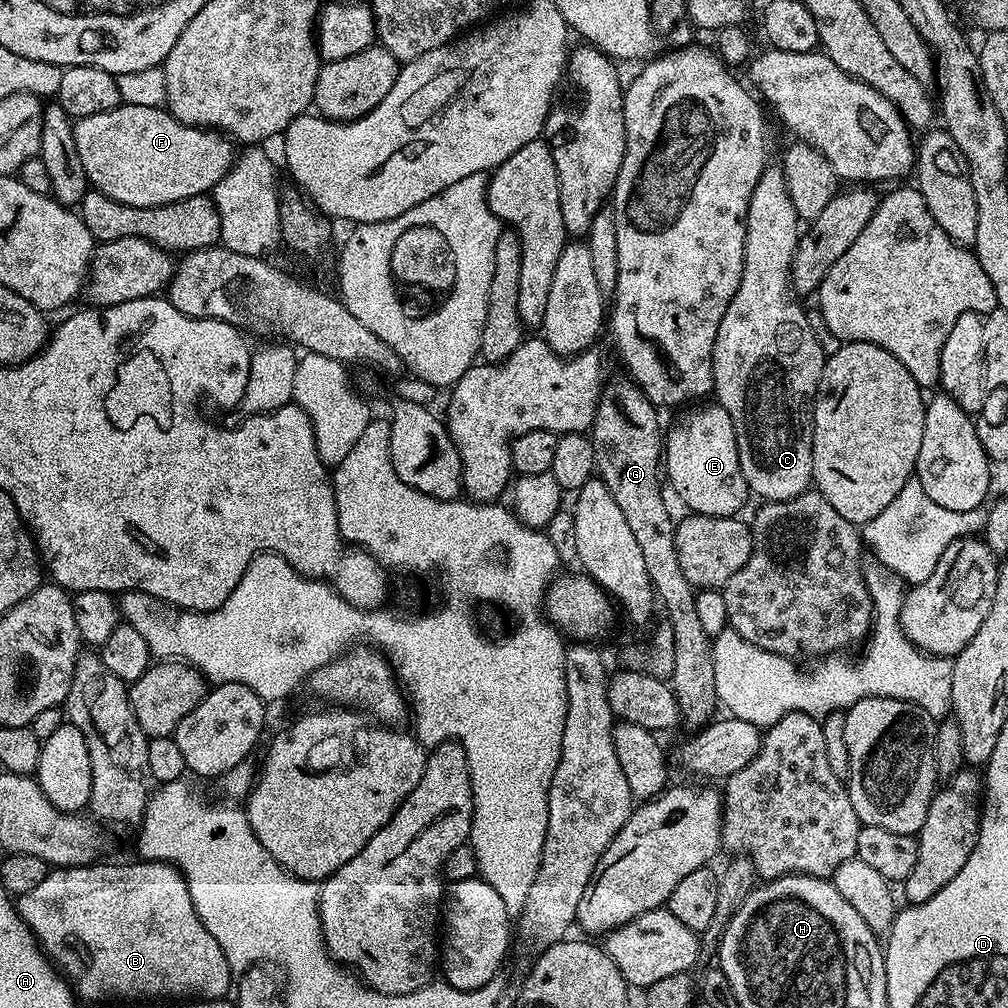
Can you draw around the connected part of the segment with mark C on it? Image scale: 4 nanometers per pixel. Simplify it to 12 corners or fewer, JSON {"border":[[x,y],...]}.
{"border":[[784,169],[750,194],[712,382],[753,497],[812,484],[826,359]]}

